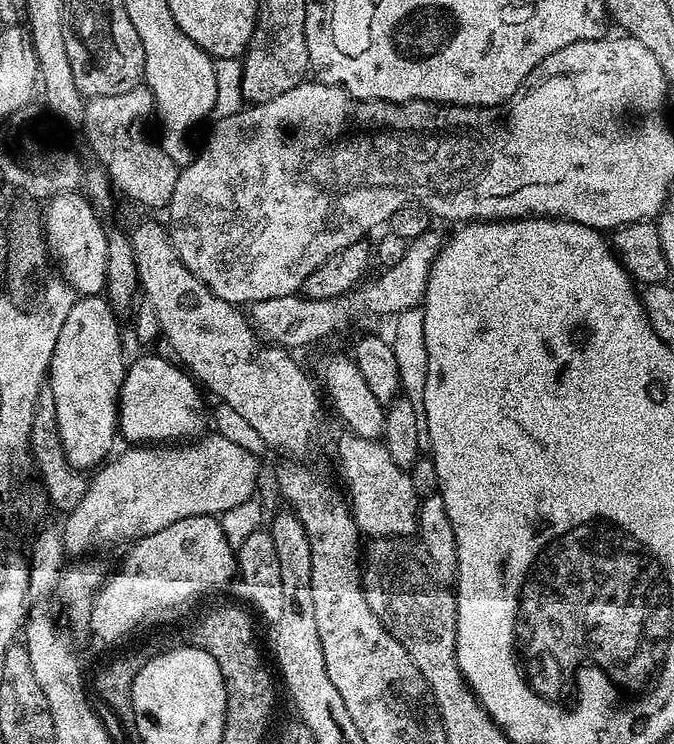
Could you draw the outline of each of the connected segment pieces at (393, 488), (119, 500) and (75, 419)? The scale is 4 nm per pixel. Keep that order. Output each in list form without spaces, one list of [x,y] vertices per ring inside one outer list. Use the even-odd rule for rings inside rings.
[[[344,434],[336,444],[336,464],[348,487],[346,499],[352,516],[365,537],[411,537],[417,531],[421,497],[416,495],[411,475],[390,458],[390,450],[386,450],[380,440]]]
[[[221,434],[208,435],[201,435],[179,446],[128,446],[117,460],[109,459],[103,466],[97,467],[94,472],[96,477],[93,475],[89,479],[86,494],[82,494],[82,502],[78,502],[78,506],[74,506],[74,510],[63,517],[62,539],[65,553],[69,557],[76,556],[72,558],[83,557],[80,556],[83,552],[100,554],[96,552],[103,548],[112,548],[115,544],[127,545],[158,530],[166,530],[166,526],[182,518],[219,517],[221,513],[233,510],[242,502],[255,497],[258,492],[256,483],[260,480],[258,456],[235,445]]]
[[[103,295],[80,296],[70,314],[66,314],[66,322],[62,322],[62,331],[58,334],[58,342],[54,342],[54,354],[50,358],[46,388],[56,407],[62,450],[70,466],[78,470],[92,470],[103,465],[109,459],[112,443],[118,440],[120,388],[124,385],[126,359],[120,345],[120,324],[115,315],[117,313]]]

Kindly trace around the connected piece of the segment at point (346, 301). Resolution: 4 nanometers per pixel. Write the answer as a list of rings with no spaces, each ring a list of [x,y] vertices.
[[[429,230],[409,243],[406,256],[398,266],[383,269],[381,276],[366,288],[361,287],[347,296],[339,296],[333,300],[311,300],[303,294],[266,299],[251,305],[250,323],[269,345],[285,350],[297,350],[296,348],[316,344],[340,331],[347,326],[348,319],[359,312],[368,311],[372,316],[395,317],[408,308],[417,307],[423,301],[430,270],[441,247],[442,236],[439,236],[436,230]]]

